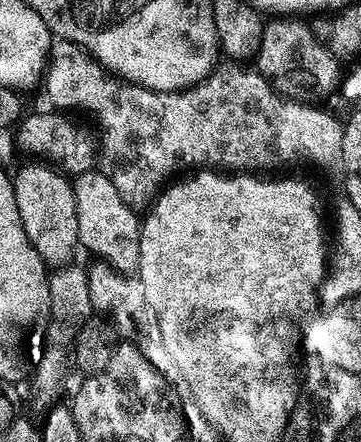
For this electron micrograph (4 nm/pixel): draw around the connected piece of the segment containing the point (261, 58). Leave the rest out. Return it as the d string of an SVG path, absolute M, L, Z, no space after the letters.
M270 18L263 23L260 50L256 57L256 70L268 83L274 85L274 91L299 102L322 102L325 96L339 91L340 76L338 80L338 67L340 61L314 35L309 23L302 18Z

